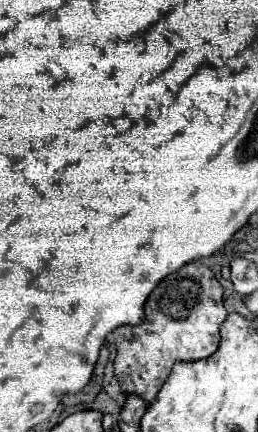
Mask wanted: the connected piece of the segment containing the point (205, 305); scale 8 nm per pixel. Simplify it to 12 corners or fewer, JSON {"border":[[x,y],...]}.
{"border":[[190,262],[116,328],[122,394],[152,404],[176,362],[218,350],[228,312]]}

